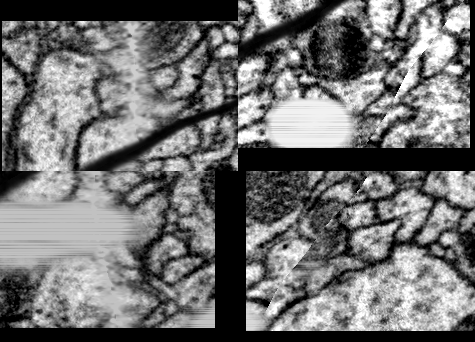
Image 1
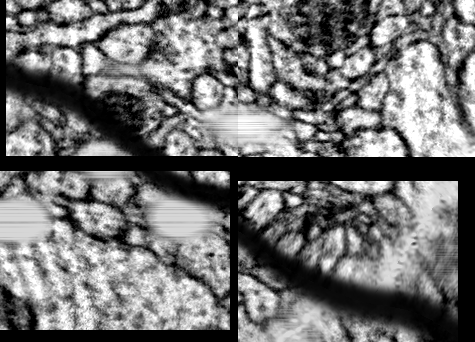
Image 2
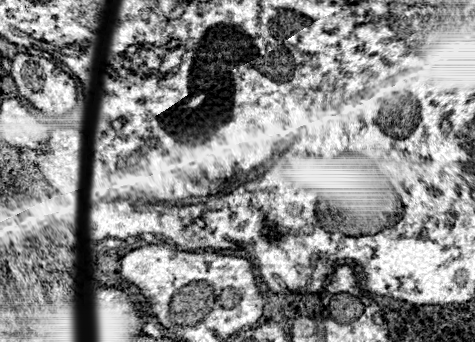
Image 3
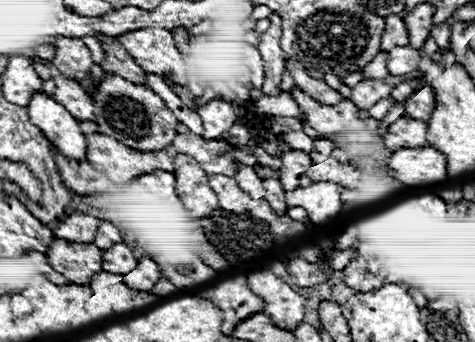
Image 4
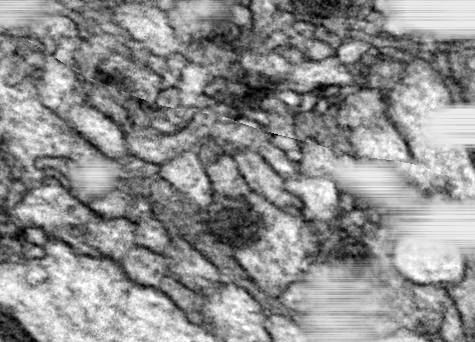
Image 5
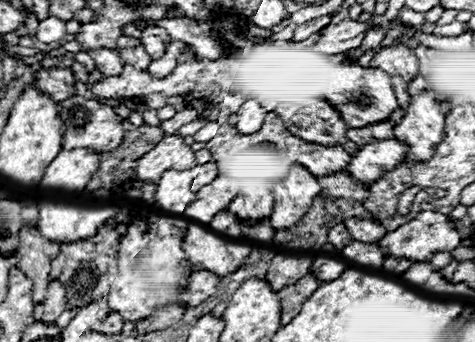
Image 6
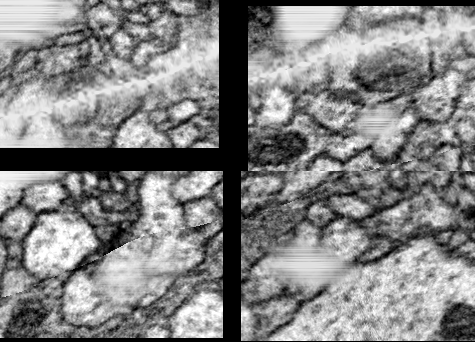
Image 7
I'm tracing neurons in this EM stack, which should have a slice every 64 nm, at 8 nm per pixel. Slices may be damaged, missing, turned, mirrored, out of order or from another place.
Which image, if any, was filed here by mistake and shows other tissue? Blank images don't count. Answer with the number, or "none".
3

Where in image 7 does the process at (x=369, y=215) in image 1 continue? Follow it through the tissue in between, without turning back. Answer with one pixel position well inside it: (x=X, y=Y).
(x=305, y=236)

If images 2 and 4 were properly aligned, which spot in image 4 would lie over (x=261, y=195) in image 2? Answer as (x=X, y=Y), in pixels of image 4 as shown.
(x=319, y=183)

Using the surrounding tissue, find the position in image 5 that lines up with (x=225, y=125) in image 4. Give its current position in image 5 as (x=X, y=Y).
(x=206, y=79)

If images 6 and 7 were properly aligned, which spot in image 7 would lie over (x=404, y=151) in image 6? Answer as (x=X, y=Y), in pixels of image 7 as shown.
(x=428, y=107)

